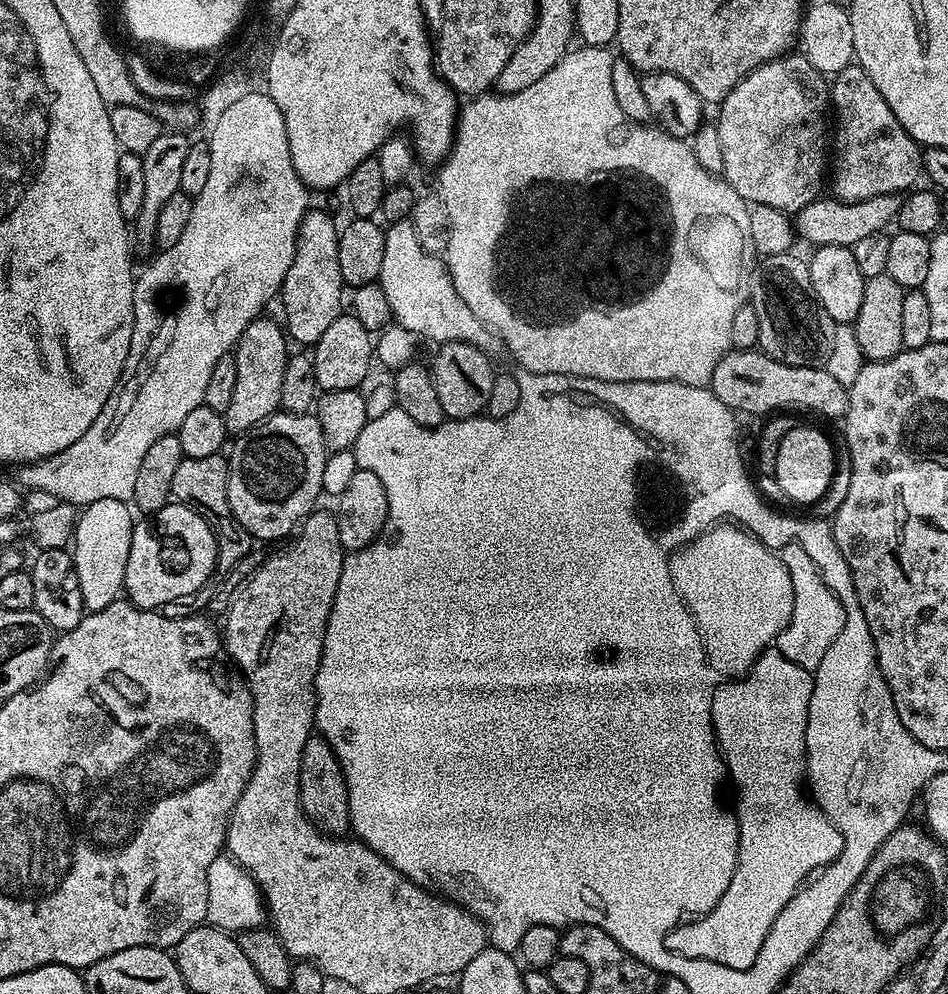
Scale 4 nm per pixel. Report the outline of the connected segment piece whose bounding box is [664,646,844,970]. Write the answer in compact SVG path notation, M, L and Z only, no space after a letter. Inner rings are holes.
M773 646L765 648L752 667L739 678L728 678L717 683L712 690L712 731L716 733L716 743L720 749L720 755L726 765L727 775L732 775L732 780L736 783L736 808L734 815L736 825L740 828L740 846L736 850L736 869L734 878L730 878L730 886L726 886L726 894L718 898L718 902L709 912L704 913L699 918L689 919L681 922L667 932L664 936L664 945L676 956L685 956L695 960L709 960L715 964L726 966L730 970L746 970L754 966L754 958L758 958L758 950L762 950L762 942L766 942L766 934L770 934L770 926L774 926L774 918L782 914L786 902L796 896L796 892L813 874L825 868L828 864L834 863L838 854L844 849L844 836L841 834L837 821L829 813L822 811L820 807L810 799L809 793L805 791L806 784L806 722L808 721L808 711L810 710L810 694L814 683L814 676L811 671L803 669L790 659L784 658L778 648Z

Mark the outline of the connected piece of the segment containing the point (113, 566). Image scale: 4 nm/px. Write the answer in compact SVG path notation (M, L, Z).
M102 498L85 505L77 517L72 553L79 589L82 590L84 606L88 612L105 609L123 593L126 559L129 557L134 527L134 519L128 507L123 500Z

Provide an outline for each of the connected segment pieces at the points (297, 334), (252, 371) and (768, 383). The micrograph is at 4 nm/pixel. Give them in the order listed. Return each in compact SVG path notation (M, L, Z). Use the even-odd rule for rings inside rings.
M310 210L302 218L294 262L286 270L286 278L278 293L278 304L284 307L286 332L300 346L315 346L318 338L326 334L330 322L342 314L340 299L345 299L346 285L342 278L342 269L338 267L338 224L335 224L324 212ZM296 339L296 340L295 340ZM308 344L308 345L304 345Z
M264 319L250 321L234 349L238 382L234 382L234 398L230 398L230 406L224 413L224 421L232 434L246 434L280 408L282 374L290 355L290 340L279 323L276 325L274 321Z
M730 350L718 362L718 366L714 366L710 387L726 407L737 413L748 410L750 414L761 417L781 410L792 410L788 408L809 408L820 416L840 418L848 408L847 387L828 373L824 366L790 366L772 356L765 356L760 350Z

